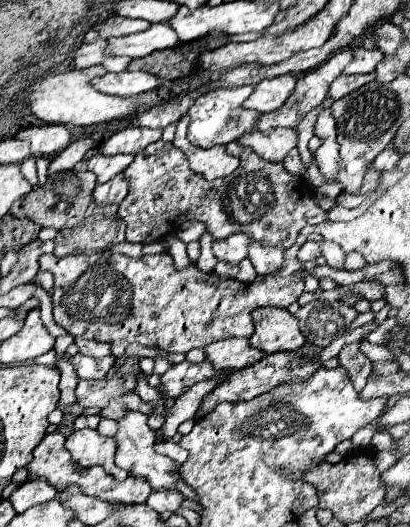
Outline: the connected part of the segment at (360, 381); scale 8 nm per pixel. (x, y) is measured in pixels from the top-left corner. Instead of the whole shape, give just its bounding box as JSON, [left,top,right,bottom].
[339,343,371,391]

